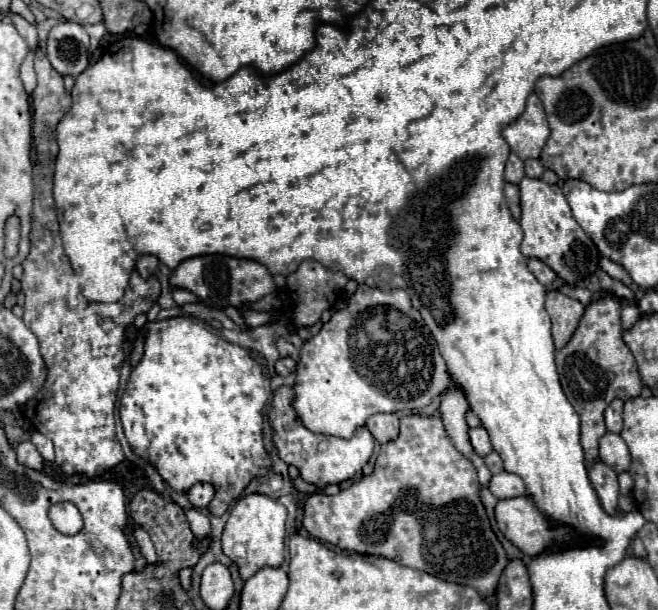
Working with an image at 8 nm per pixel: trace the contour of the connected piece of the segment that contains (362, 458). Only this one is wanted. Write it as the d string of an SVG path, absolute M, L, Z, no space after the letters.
M280 387L274 393L272 407L268 413L270 425L274 429L274 445L280 453L280 459L288 465L298 467L300 477L308 483L314 483L320 489L330 483L342 483L342 481L352 479L372 457L372 449L374 449L372 433L366 427L360 427L348 441L334 437L334 435L312 433L302 425L300 417L292 409L292 401L294 401L292 387Z

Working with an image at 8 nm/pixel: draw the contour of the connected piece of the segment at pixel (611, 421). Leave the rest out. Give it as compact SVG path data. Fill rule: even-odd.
M614 399L606 411L604 411L604 419L606 419L606 429L612 433L620 433L622 431L622 401Z

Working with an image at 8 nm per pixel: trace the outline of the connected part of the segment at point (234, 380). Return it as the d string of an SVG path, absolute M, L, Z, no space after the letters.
M170 317L170 319L164 319L164 321L154 321L154 323L146 323L144 327L144 333L146 333L146 345L144 345L144 357L142 361L132 369L132 375L128 379L128 385L124 389L124 395L120 399L120 419L122 419L122 425L124 425L124 433L126 433L126 439L128 443L132 445L132 449L146 461L150 461L158 473L162 475L162 479L174 489L174 491L188 491L194 483L212 483L218 487L216 491L216 497L212 499L208 511L210 515L224 515L228 511L228 507L238 501L242 497L242 491L244 487L254 479L254 477L260 477L260 475L266 475L270 473L270 467L272 467L272 459L270 459L270 453L264 449L264 435L262 435L262 425L264 425L264 407L270 399L270 381L264 377L260 365L248 355L248 351L240 345L234 345L222 337L218 337L216 333L208 331L198 319L192 319L192 317Z

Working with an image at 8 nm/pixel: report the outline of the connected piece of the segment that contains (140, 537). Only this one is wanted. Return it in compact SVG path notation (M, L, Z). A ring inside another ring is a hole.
M134 524L132 535L136 541L137 547L146 559L147 563L152 565L158 564L159 561L155 547L146 530L142 529L139 525Z

